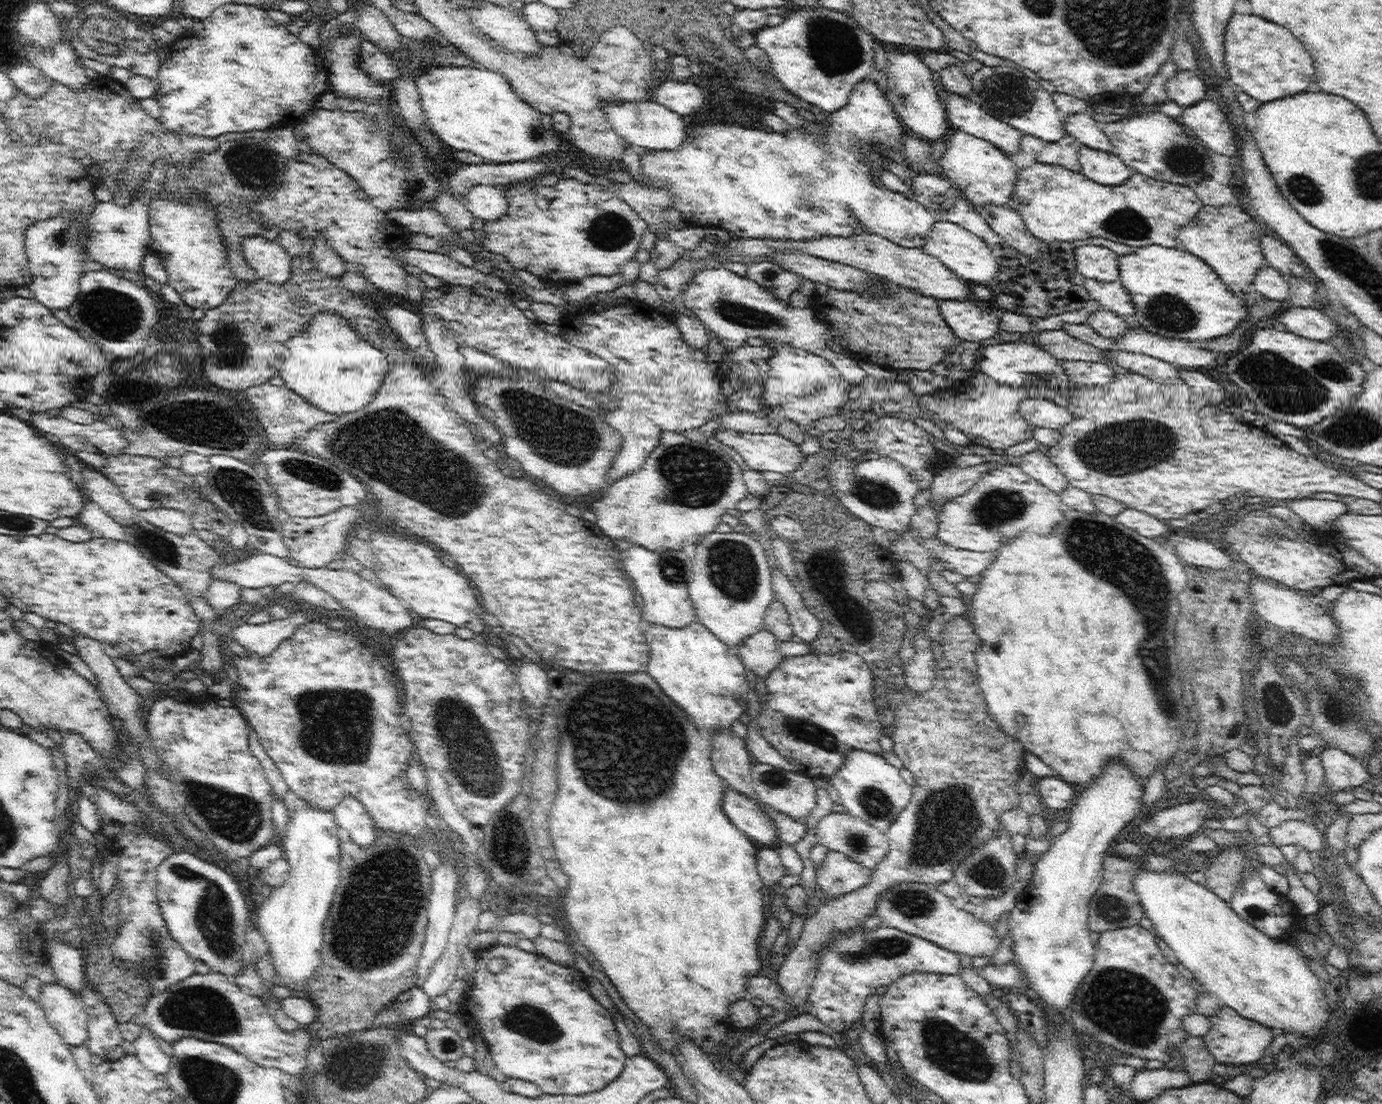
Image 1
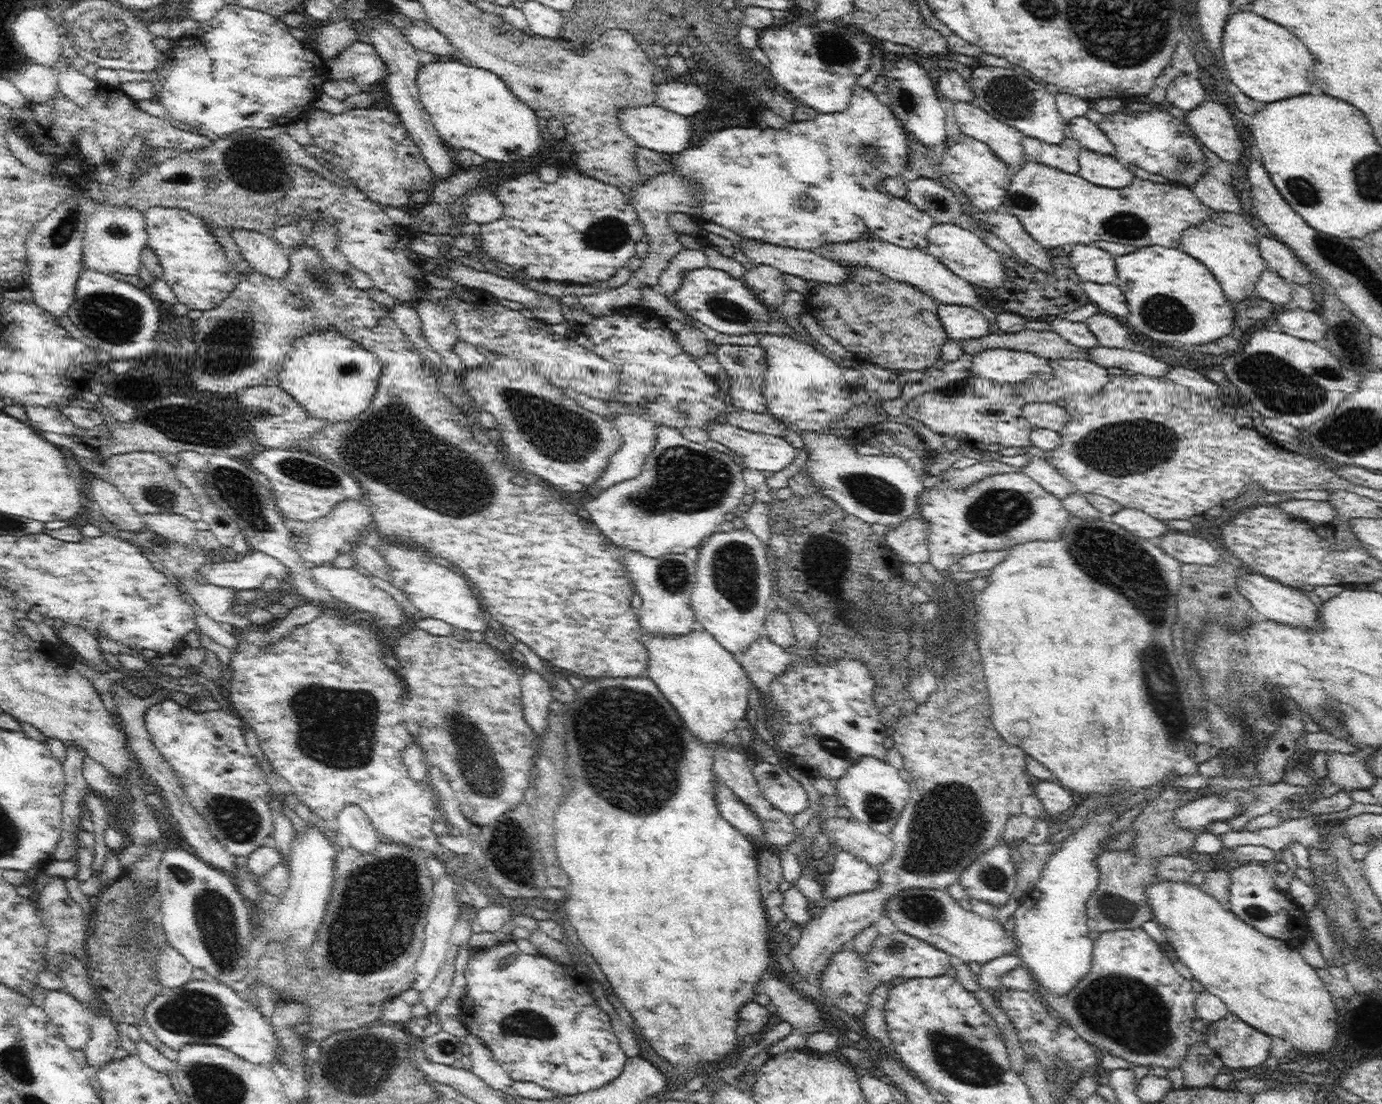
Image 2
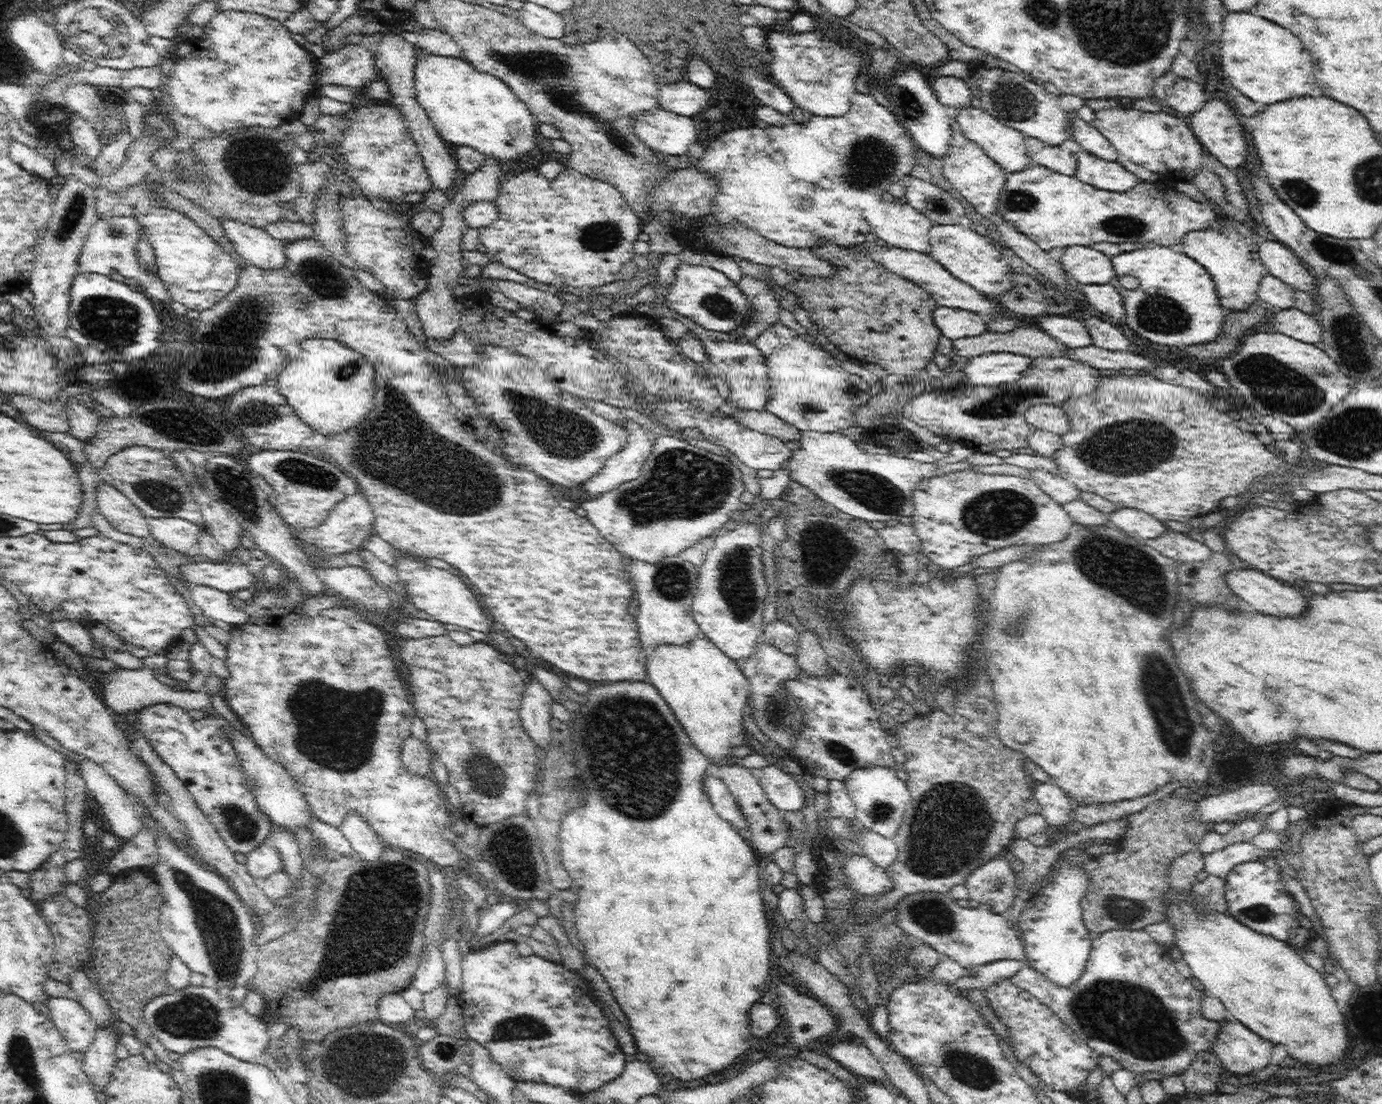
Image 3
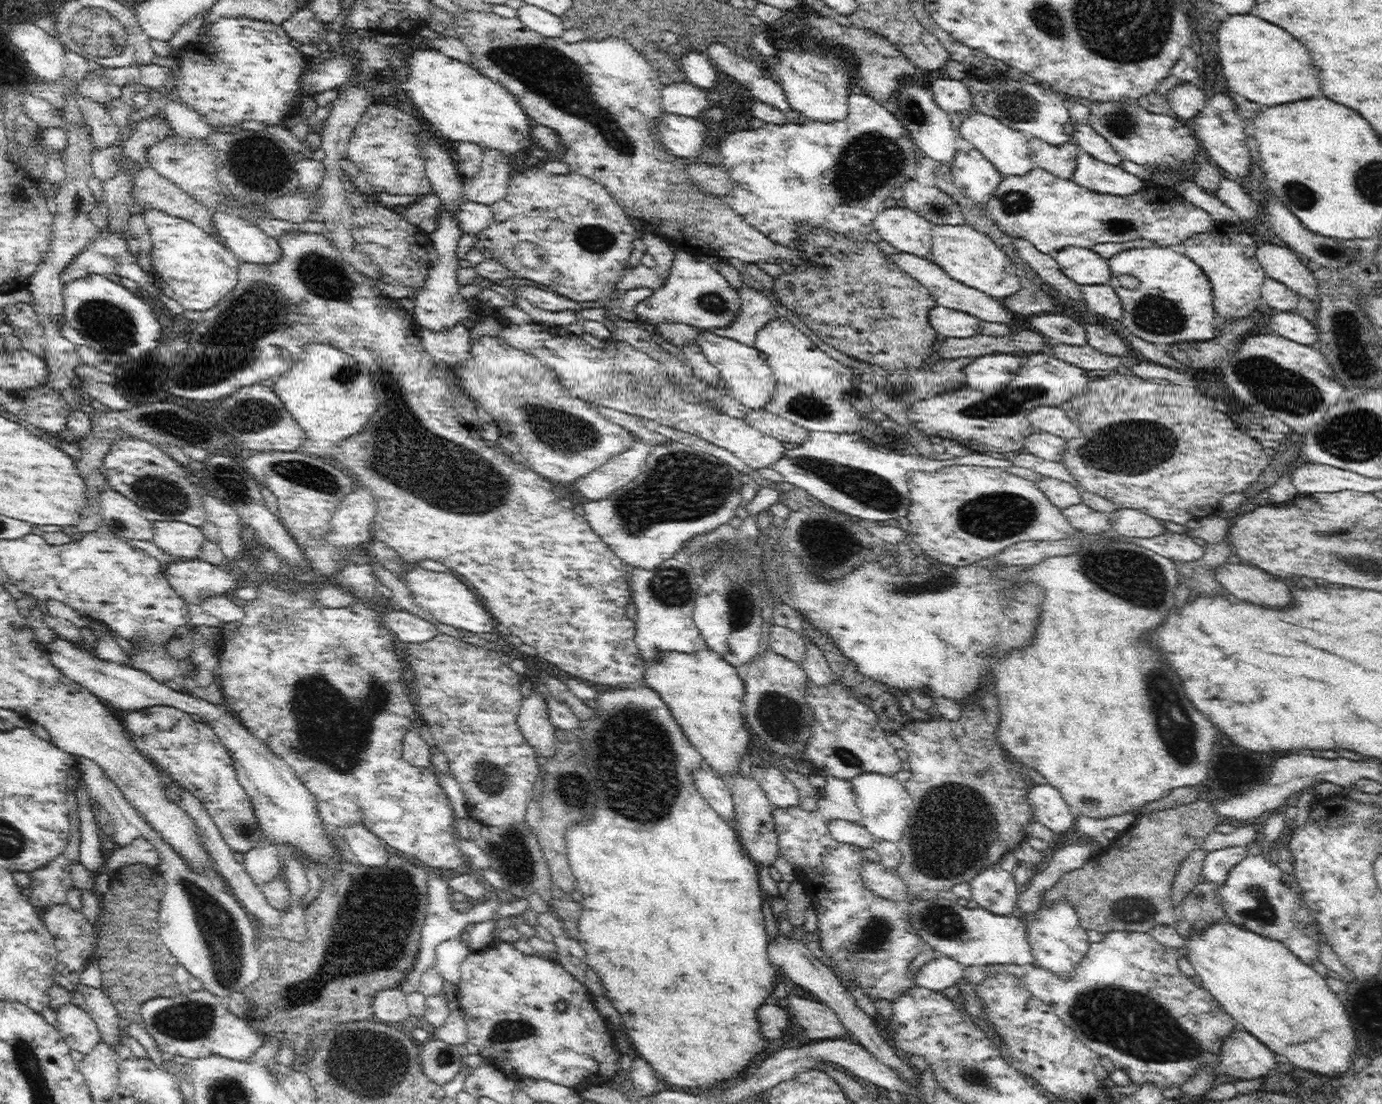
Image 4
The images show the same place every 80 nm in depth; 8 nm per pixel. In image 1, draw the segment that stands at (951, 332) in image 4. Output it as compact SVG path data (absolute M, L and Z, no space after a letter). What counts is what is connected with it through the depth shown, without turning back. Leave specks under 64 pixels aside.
M972 300L939 301L940 316L961 342L989 342L999 331L997 311L983 311Z

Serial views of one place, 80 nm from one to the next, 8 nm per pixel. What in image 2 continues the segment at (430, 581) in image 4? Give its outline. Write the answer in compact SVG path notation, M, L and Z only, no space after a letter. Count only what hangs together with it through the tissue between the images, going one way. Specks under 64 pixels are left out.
M396 544L381 546L395 586L406 594L407 598L422 612L426 618L435 618L455 629L484 632L489 627L487 615L482 602L472 593L467 580L445 565L432 561L430 553L420 549L406 549Z

